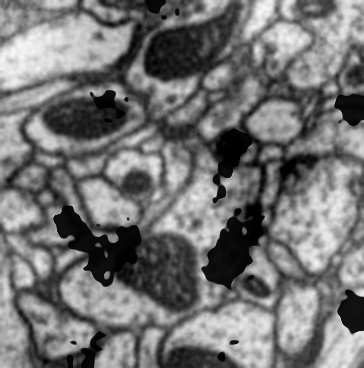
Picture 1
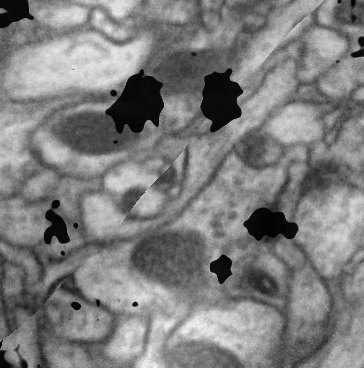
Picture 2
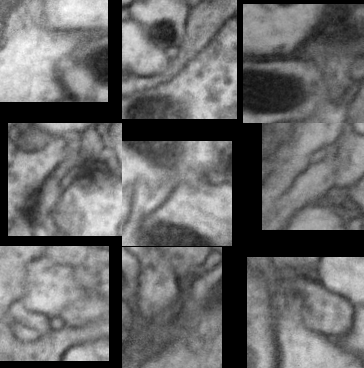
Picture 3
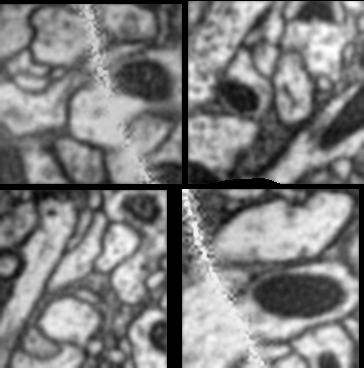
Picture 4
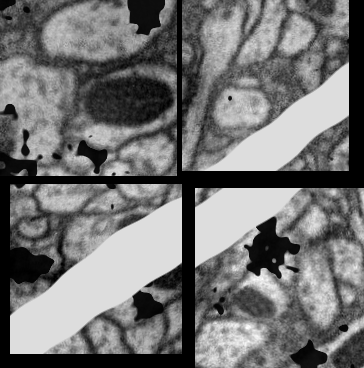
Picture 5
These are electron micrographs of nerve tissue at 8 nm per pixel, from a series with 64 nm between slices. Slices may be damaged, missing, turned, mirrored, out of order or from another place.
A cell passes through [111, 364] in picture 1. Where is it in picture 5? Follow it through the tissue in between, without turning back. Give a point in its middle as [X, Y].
[146, 339]

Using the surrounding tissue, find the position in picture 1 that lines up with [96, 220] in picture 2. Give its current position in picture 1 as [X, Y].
[102, 203]

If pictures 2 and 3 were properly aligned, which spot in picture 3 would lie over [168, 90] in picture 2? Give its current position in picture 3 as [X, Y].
[329, 55]

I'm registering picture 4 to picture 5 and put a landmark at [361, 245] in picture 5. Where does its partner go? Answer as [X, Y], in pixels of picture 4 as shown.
[338, 30]

